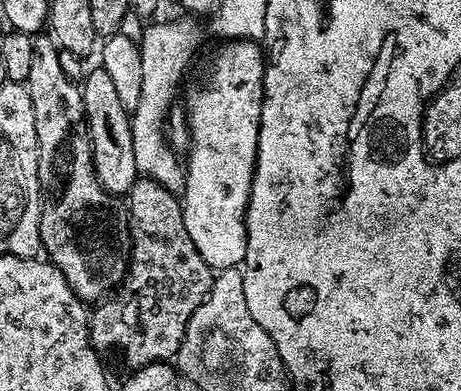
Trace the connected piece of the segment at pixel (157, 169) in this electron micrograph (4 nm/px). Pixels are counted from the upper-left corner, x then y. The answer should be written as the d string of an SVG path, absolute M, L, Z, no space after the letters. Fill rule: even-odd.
M179 16L165 23L157 21L146 23L149 25L139 33L137 40L141 50L142 77L140 101L137 102L137 110L130 113L134 164L146 179L168 186L181 186L186 180L186 169L166 137L167 119L177 86L209 34L204 23L195 16ZM183 24L191 24L191 28L183 28ZM191 32L195 32L195 36L191 36Z

